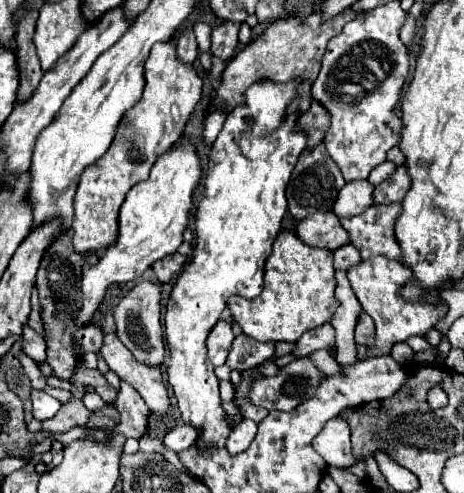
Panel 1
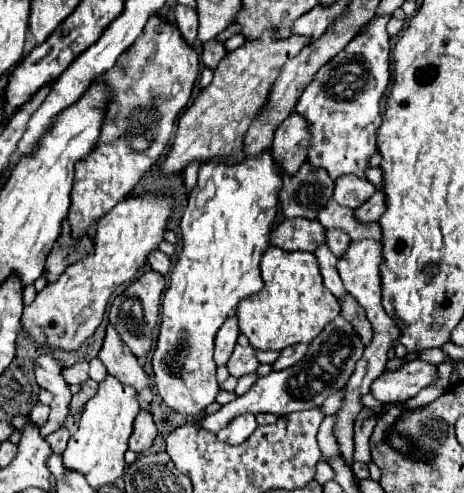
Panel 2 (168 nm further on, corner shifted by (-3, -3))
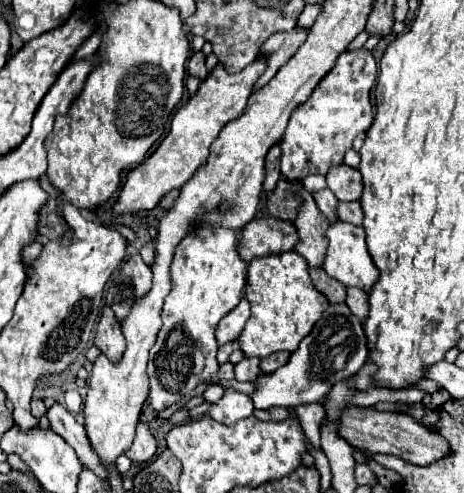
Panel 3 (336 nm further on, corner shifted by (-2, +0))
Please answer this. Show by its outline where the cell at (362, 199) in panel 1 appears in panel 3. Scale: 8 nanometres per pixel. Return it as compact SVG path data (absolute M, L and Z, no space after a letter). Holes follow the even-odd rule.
M337 166L331 168L327 174L327 186L329 190L341 200L341 202L351 202L361 198L361 172L351 166Z

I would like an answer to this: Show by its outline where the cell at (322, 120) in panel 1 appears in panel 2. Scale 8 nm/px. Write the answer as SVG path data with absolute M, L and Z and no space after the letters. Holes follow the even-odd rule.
M292 113L276 129L274 143L272 143L272 155L282 175L294 175L298 167L306 161L308 141L310 141L308 123L298 113Z

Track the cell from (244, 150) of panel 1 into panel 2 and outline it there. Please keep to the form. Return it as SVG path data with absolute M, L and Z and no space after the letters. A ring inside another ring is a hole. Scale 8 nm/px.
M270 151L260 157L246 159L242 163L226 165L220 161L208 161L198 171L198 187L188 197L186 213L182 215L182 251L170 273L170 285L162 297L162 323L156 339L156 349L152 355L154 385L162 401L186 415L202 415L202 411L218 395L216 365L212 359L214 337L220 325L228 319L232 309L246 297L262 287L260 259L270 247L270 229L276 217L278 191L282 187L282 177L272 161Z

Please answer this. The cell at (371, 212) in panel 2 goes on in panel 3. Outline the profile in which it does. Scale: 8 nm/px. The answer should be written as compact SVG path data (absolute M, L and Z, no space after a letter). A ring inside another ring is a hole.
M339 202L337 212L343 222L351 222L355 226L363 224L363 210L361 210L359 202Z

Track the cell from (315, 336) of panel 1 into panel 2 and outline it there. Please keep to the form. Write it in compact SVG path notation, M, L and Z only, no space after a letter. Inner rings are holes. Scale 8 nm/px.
M294 345L294 347L286 347L282 353L280 353L280 357L272 363L272 369L274 371L282 371L282 369L286 369L286 367L292 367L296 361L300 361L302 359L302 355L306 353L306 345Z

